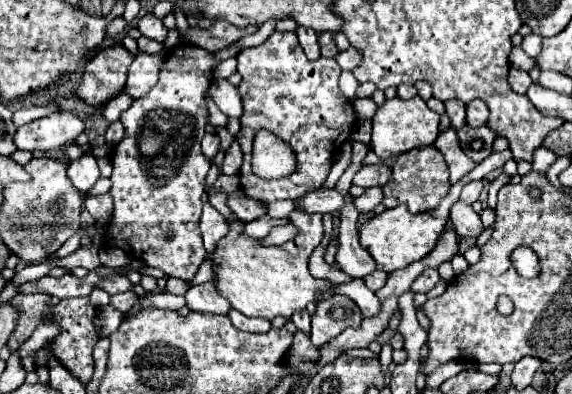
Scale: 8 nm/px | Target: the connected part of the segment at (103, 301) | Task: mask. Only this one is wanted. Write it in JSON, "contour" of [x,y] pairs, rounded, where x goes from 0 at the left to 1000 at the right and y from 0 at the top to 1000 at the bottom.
{"contour":[[[175,731],[163,734],[161,744],[156,749],[157,772],[164,782],[173,782],[185,777],[192,766],[192,751],[185,739],[177,736]]]}

